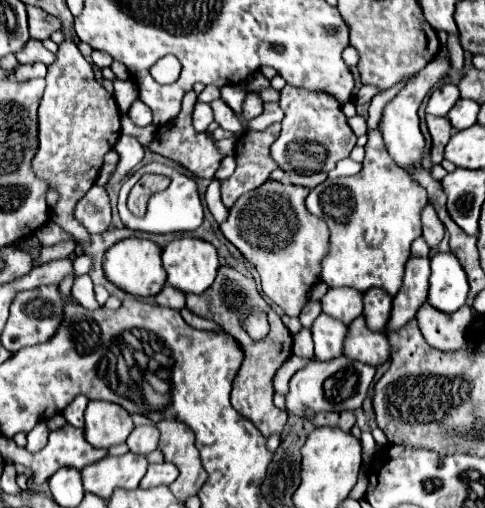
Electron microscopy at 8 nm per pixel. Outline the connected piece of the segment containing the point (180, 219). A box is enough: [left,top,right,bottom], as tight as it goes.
[118,162,204,234]

